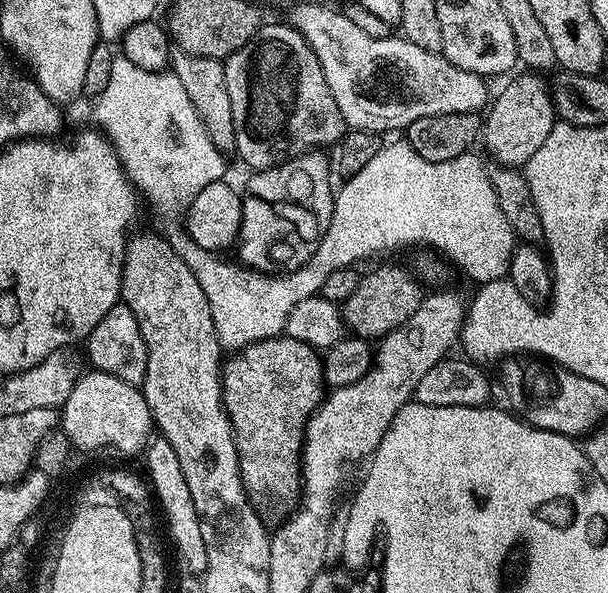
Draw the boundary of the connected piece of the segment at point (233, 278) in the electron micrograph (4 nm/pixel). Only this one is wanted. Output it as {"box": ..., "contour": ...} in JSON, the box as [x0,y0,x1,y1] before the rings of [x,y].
{"box":[192,139,517,351],"contour":[[[399,139],[392,145],[384,144],[377,155],[365,167],[361,167],[357,175],[344,180],[339,185],[340,189],[338,186],[327,234],[321,239],[311,260],[292,273],[257,273],[234,260],[192,260],[193,275],[197,275],[201,291],[205,291],[205,299],[209,299],[209,311],[213,311],[213,323],[220,346],[224,350],[231,349],[227,351],[238,351],[258,341],[280,336],[286,330],[293,307],[297,307],[298,301],[322,294],[325,279],[329,279],[333,271],[358,266],[358,261],[367,261],[370,257],[379,257],[394,249],[407,249],[410,245],[428,245],[429,248],[436,249],[440,258],[448,257],[455,261],[456,267],[463,269],[464,275],[472,277],[479,285],[504,280],[517,238],[513,227],[509,227],[509,219],[505,219],[501,207],[497,207],[497,191],[493,191],[488,166],[483,166],[483,161],[477,154],[478,152],[472,151],[457,155],[457,159],[449,159],[445,163],[429,163],[421,159],[421,155],[417,155],[417,151],[413,151],[406,140]]]}

